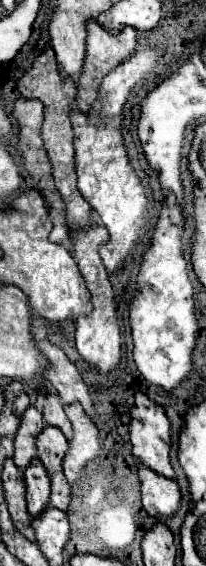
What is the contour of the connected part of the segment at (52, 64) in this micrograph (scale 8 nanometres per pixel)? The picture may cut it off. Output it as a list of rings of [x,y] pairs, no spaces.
[[[46,45],[42,49],[42,53],[34,59],[32,67],[18,79],[18,91],[22,93],[22,97],[26,99],[40,99],[44,105],[44,123],[42,123],[42,141],[46,145],[50,163],[52,163],[52,177],[56,183],[58,193],[62,195],[64,203],[66,203],[66,215],[68,215],[68,225],[70,229],[78,229],[84,225],[90,225],[90,221],[94,221],[92,217],[92,209],[90,205],[84,201],[84,197],[80,195],[78,187],[76,187],[76,173],[74,173],[74,133],[72,133],[72,125],[70,125],[70,105],[74,103],[76,97],[76,85],[72,79],[64,79],[58,71],[56,59],[54,59],[54,51],[50,45]]]

